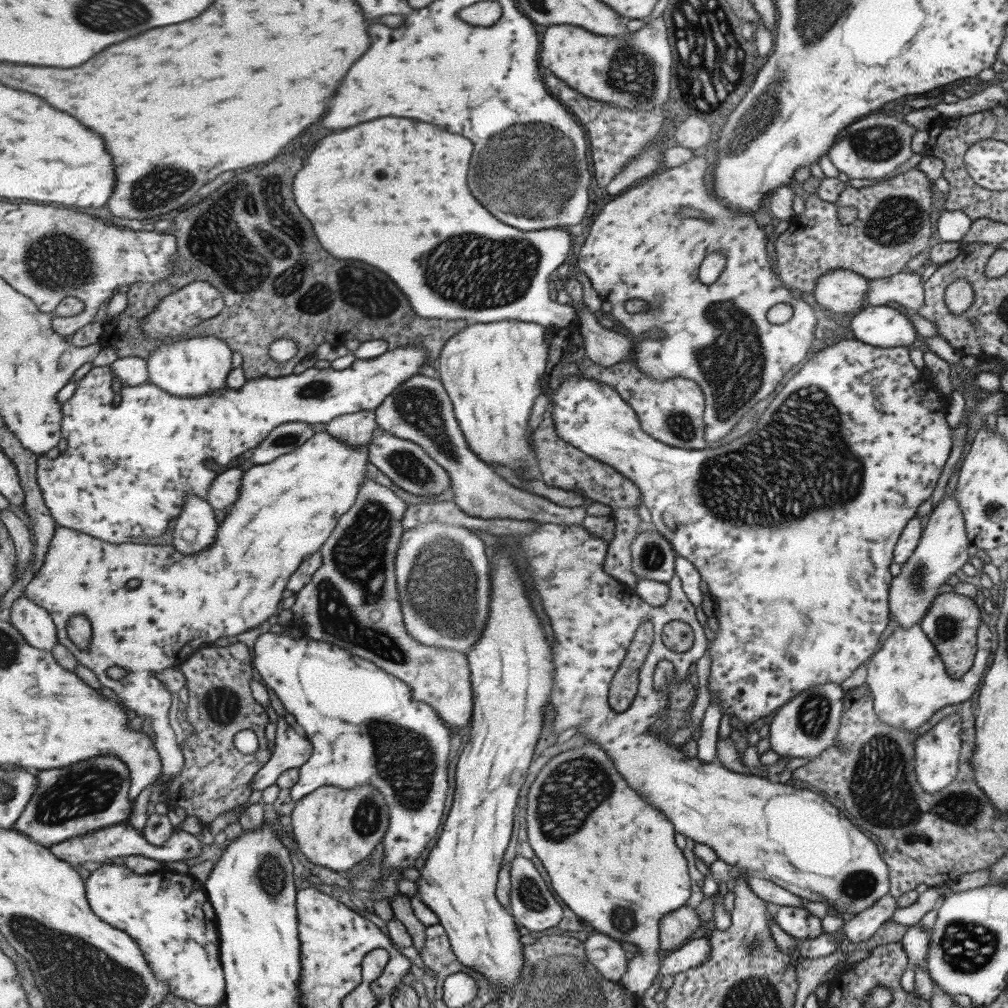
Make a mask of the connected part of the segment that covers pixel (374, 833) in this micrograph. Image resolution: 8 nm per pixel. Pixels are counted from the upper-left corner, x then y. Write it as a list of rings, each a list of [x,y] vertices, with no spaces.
[[[373,784],[357,788],[323,786],[297,802],[290,816],[295,841],[308,861],[339,873],[369,858],[390,823],[389,807]]]

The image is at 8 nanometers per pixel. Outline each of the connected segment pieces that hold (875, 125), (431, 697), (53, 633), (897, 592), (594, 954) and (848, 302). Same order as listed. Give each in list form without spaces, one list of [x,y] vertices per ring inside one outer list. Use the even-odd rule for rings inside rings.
[[[872,112],[846,126],[826,152],[829,162],[848,178],[881,178],[905,164],[911,156],[910,140],[915,128],[901,117]]]
[[[369,475],[362,484],[356,504],[339,520],[339,528],[331,534],[331,540],[324,544],[321,568],[307,586],[295,593],[297,600],[293,605],[294,614],[291,625],[309,628],[305,636],[313,640],[337,645],[378,664],[383,670],[406,681],[415,690],[414,699],[427,701],[438,714],[451,724],[454,730],[465,728],[469,718],[474,716],[474,686],[470,660],[466,654],[453,649],[437,649],[417,643],[408,630],[399,604],[397,576],[395,576],[398,550],[405,530],[402,527],[403,517],[411,505],[403,500],[397,492],[371,480]]]
[[[24,593],[13,601],[10,620],[26,637],[27,643],[35,648],[53,652],[60,644],[54,617]]]
[[[948,494],[930,512],[925,528],[920,532],[917,546],[909,558],[900,564],[900,572],[892,576],[887,595],[888,620],[895,622],[896,628],[911,628],[922,619],[938,596],[939,588],[945,580],[968,562],[967,546],[963,515],[952,494]]]
[[[589,932],[587,938],[582,942],[586,960],[607,981],[617,982],[626,971],[628,960],[620,943],[620,941],[597,932]]]
[[[838,268],[818,278],[812,294],[815,302],[824,310],[843,314],[848,319],[856,310],[862,308],[867,287],[868,280],[865,277]]]

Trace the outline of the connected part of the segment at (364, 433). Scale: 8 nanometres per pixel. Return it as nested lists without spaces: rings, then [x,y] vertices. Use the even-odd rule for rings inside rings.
[[[359,412],[334,418],[326,424],[328,433],[351,446],[367,446],[380,431],[375,412]]]

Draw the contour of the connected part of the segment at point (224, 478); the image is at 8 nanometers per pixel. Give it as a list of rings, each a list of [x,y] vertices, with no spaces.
[[[233,467],[215,479],[214,484],[210,488],[210,494],[208,494],[208,502],[213,509],[226,513],[227,510],[237,503],[241,494],[245,473],[246,470]]]

